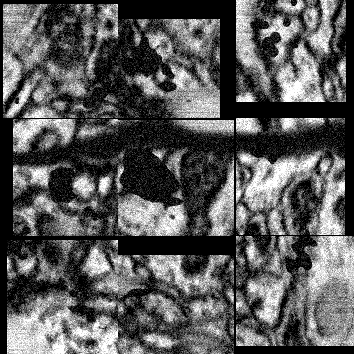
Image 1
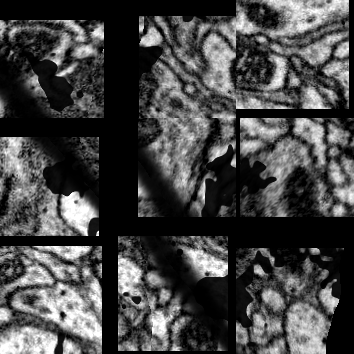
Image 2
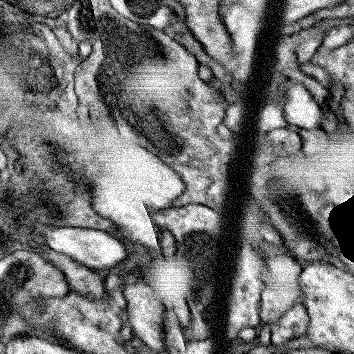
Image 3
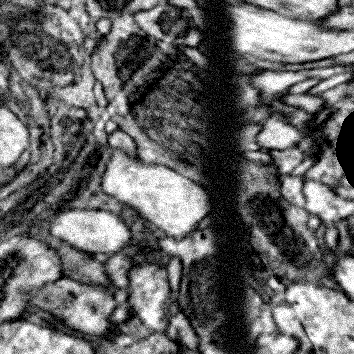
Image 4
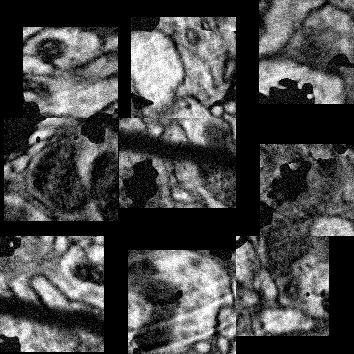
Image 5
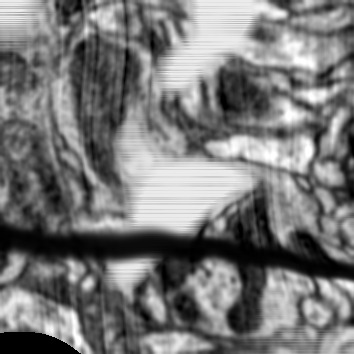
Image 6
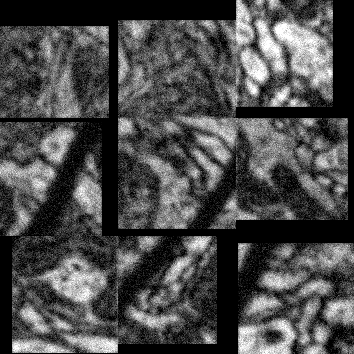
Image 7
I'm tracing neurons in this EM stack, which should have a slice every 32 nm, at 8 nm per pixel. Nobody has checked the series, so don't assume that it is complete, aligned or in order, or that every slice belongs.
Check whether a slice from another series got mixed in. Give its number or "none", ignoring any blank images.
1

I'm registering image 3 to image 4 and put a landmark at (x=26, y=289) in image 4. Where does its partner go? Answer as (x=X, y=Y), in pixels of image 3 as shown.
(x=36, y=304)

